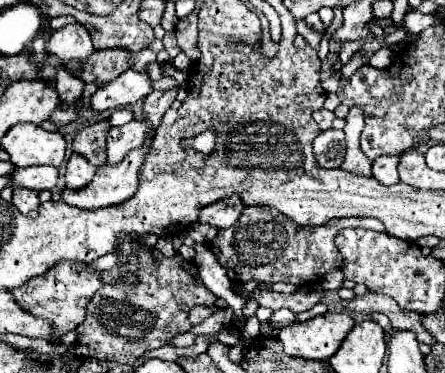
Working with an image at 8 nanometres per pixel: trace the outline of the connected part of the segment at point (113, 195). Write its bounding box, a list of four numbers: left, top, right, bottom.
[60,136,152,210]

